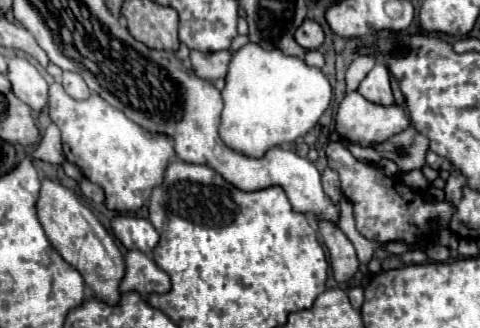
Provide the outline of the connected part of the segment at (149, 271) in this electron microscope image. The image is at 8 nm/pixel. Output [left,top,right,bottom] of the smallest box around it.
[119,252,171,296]

